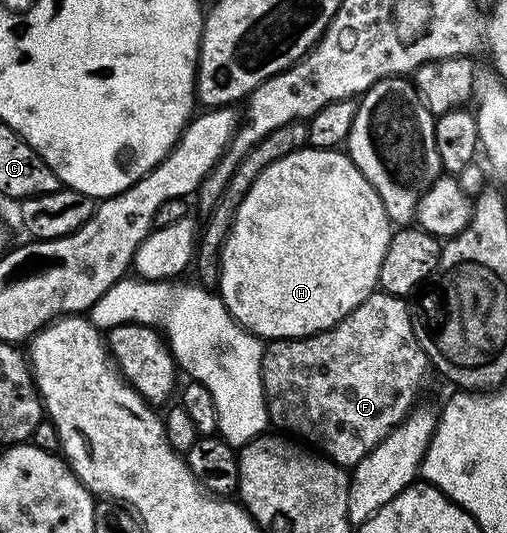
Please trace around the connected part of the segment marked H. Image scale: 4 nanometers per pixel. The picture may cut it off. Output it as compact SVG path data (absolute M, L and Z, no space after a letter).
M305 148L295 150L290 152L290 156L282 156L278 160L274 160L274 164L266 167L250 184L242 204L238 204L228 239L224 242L224 249L220 256L218 295L233 320L261 340L305 338L311 334L329 330L350 312L354 312L354 308L358 308L358 304L362 304L362 300L366 300L366 296L370 296L377 289L382 268L382 256L386 256L386 248L392 239L393 229L393 223L389 222L386 212L382 208L382 200L378 200L374 188L365 180L362 172L358 172L358 168L347 153L341 152L339 149Z

